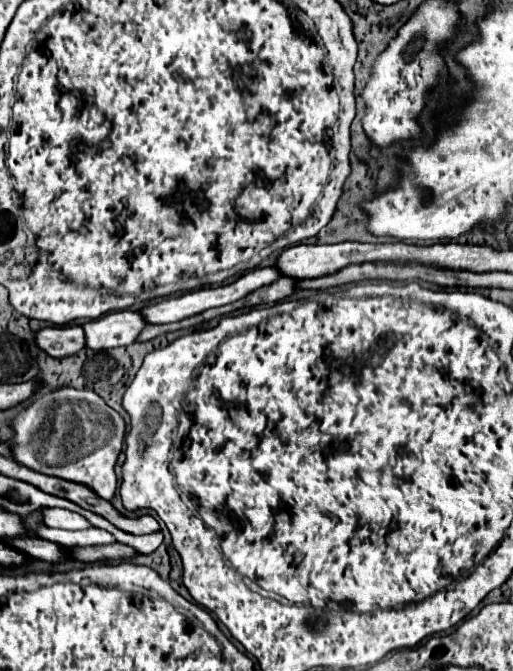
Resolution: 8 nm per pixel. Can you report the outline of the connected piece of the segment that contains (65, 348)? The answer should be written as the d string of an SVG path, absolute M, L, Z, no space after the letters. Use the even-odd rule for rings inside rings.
M64 326L64 328L44 328L36 334L38 346L54 358L66 358L80 352L86 346L86 336L82 326Z

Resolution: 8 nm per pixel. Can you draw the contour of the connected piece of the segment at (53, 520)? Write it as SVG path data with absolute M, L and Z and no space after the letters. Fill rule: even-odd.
M50 508L46 510L46 526L50 528L64 528L64 530L86 530L94 528L84 516L64 510L64 508Z

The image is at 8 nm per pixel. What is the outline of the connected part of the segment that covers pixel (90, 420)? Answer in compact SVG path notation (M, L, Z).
M64 386L50 396L42 396L42 402L40 398L34 400L26 412L14 418L12 426L16 430L12 438L16 462L48 476L82 482L98 492L100 498L114 498L118 486L114 468L124 446L126 424L104 398L90 390L74 390Z

